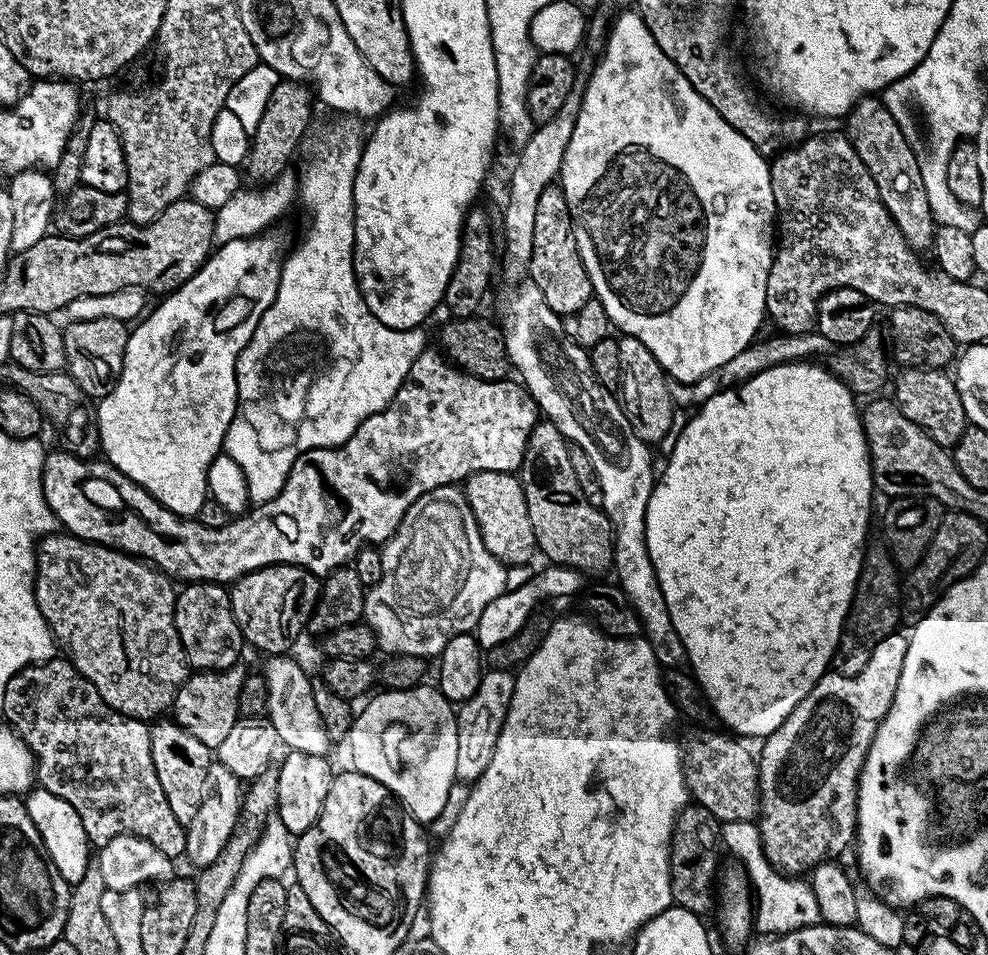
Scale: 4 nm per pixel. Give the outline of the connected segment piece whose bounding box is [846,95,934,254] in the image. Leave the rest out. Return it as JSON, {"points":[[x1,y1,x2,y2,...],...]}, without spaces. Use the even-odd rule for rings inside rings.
{"points":[[875,95,859,100,848,113,846,123,847,138,854,150,858,150,858,158,862,158,866,170,870,170,870,178,874,178,878,186,880,201,886,206,890,218,902,229,905,238,917,253,928,252,933,247,934,221,914,145,904,137,883,99]]}

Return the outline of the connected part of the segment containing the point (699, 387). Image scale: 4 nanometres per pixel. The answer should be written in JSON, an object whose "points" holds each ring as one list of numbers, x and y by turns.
{"points":[[819,330,803,332,800,335,790,335,788,333,775,333,764,341,758,340,748,345,742,354,736,354,730,361,722,366,715,367,710,374,704,376,703,381,696,384,678,383,671,379,667,386,673,407,677,409,696,408,713,397,715,393,724,392,728,388,736,387,744,383,754,374,761,373,764,369,772,369,776,365,791,363,796,359,827,358,838,350,838,345,831,342]]}

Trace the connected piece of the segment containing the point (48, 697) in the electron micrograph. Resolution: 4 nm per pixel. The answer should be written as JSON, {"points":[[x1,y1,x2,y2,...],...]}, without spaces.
{"points":[[53,658,38,664,30,664,6,682,6,694,2,697,4,716,9,725,20,733,36,757,36,780,39,787,58,794,82,818,89,841,99,846,110,842,115,836,137,836,146,838,162,854,173,858,184,856,186,850,186,825,174,818,170,802,162,793,157,767,150,753,150,726,132,716,123,716,109,706,98,694,98,690,83,676,71,660]]}

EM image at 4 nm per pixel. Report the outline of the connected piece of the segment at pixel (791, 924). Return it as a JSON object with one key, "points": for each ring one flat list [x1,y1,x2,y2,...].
{"points":[[753,821,726,822,720,829,720,839,723,847,733,852,735,859,744,867,744,873,748,876,748,882,754,897,754,928,757,933,766,936,784,936,787,932,796,931,802,927,810,927,812,924,821,923,818,910,818,898,814,898,814,890,807,879,796,874,785,874,777,870,768,861,762,846,759,827]]}

